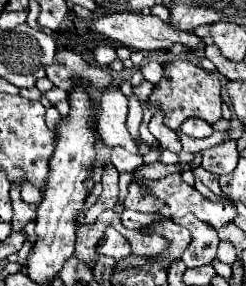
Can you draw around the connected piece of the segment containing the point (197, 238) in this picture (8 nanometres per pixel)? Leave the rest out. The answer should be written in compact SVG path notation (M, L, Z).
M187 213L181 219L175 219L177 225L189 227L189 231L193 233L193 243L191 247L187 247L187 251L183 253L183 261L187 267L199 267L199 265L207 265L215 259L217 253L217 245L219 245L219 237L217 231L209 225L205 225L203 221L199 221L193 213Z

